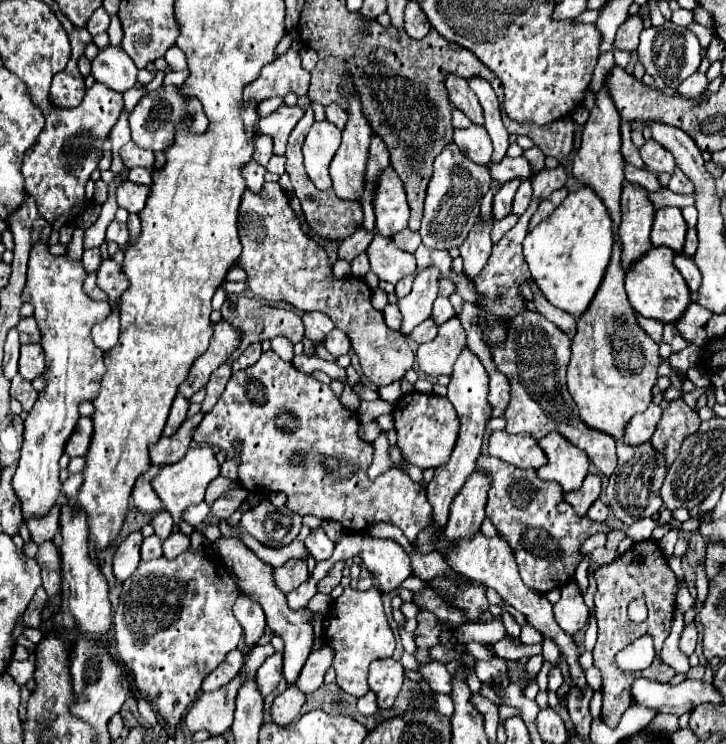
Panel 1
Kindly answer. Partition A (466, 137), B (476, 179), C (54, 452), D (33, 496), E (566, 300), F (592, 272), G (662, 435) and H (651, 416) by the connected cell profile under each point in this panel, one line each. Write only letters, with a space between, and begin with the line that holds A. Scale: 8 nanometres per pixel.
A
B
C D
E F
G
H

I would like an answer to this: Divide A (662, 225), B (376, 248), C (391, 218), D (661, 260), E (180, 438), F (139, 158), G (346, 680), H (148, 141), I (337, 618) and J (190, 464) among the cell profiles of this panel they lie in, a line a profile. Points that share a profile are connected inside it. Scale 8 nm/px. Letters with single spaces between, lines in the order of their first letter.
A
B
C
D
E
F
G I
H
J

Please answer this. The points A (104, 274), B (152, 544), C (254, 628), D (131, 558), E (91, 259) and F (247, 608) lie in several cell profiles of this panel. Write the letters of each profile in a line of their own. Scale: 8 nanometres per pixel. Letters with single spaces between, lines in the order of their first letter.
A
B
C F
D
E

